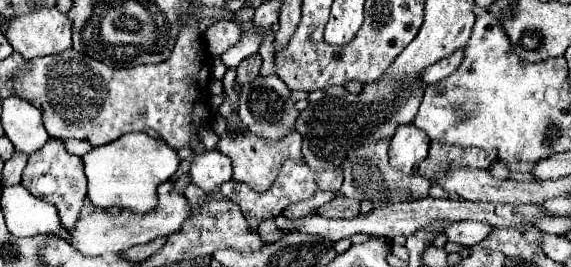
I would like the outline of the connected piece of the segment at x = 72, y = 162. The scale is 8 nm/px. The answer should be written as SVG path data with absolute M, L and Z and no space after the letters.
M50 137L40 151L28 157L28 165L24 167L22 173L22 185L36 197L52 203L58 209L60 225L64 229L74 229L82 203L86 199L86 175L84 175L84 163L82 157L76 157L64 149L62 139Z

